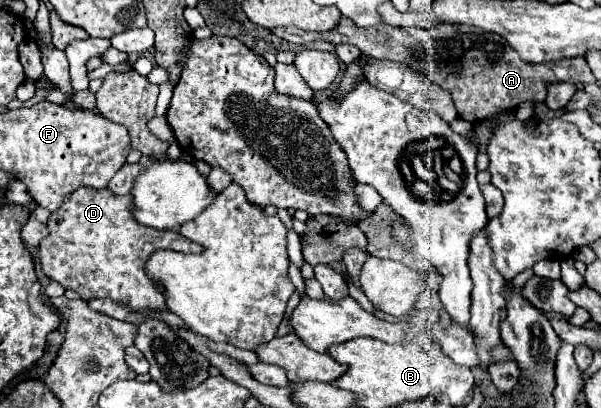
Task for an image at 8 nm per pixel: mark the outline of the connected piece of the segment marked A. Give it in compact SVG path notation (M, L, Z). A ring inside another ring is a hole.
M342 16L338 26L326 32L304 32L292 26L272 28L270 32L286 42L300 46L308 46L314 40L328 40L334 44L352 44L360 48L362 54L378 60L402 62L426 74L438 86L448 90L456 104L458 118L468 122L480 122L492 112L516 108L520 102L526 100L544 102L546 82L558 82L558 78L550 70L552 64L524 62L502 36L466 24L440 24L434 30L390 28L390 26L358 28L350 18Z

